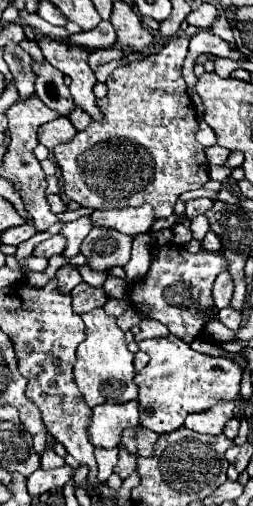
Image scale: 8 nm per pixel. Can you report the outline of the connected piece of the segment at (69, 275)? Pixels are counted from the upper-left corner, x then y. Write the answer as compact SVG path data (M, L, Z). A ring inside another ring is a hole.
M61 267L55 277L57 277L57 289L61 289L61 293L71 293L71 289L83 281L77 267Z

